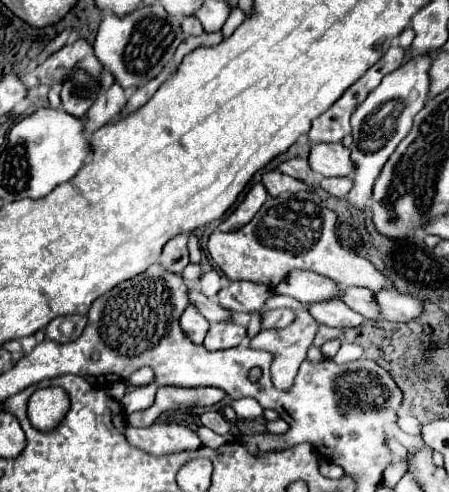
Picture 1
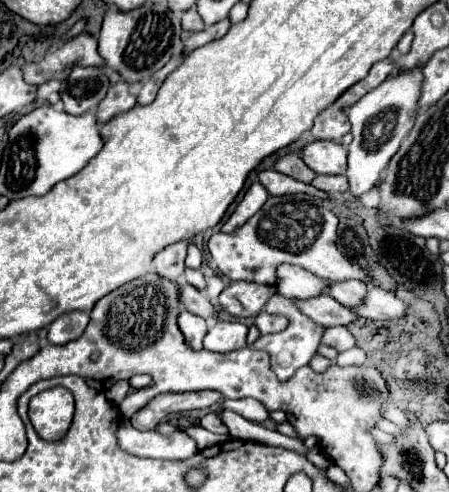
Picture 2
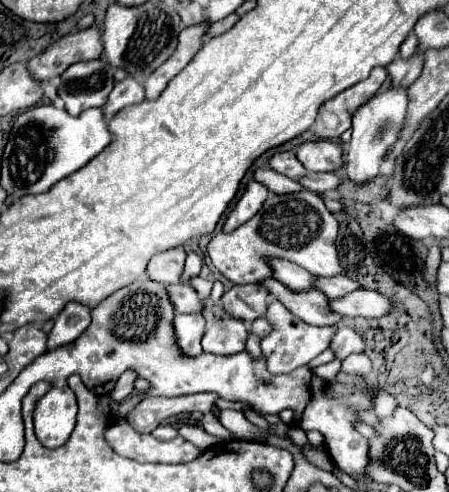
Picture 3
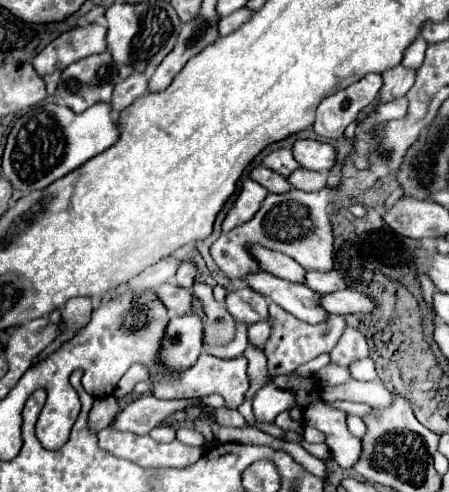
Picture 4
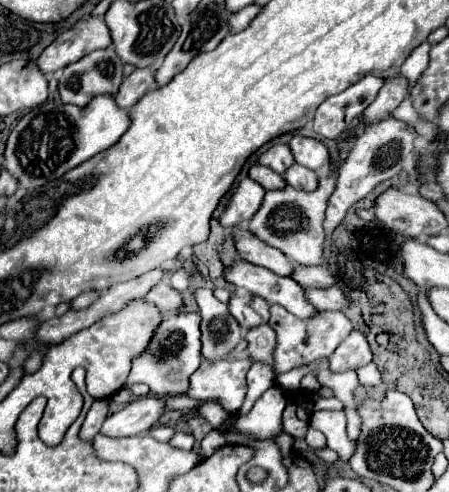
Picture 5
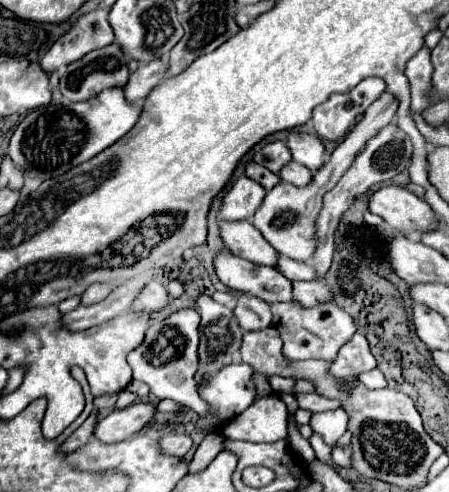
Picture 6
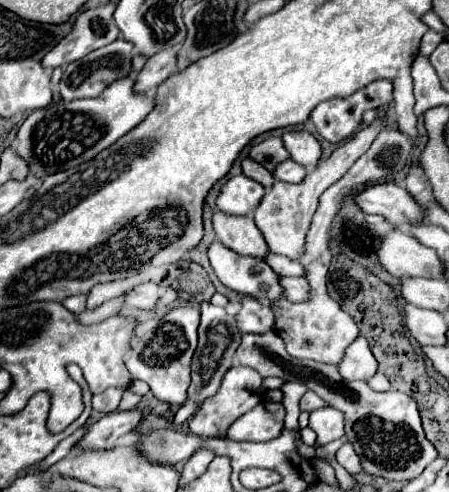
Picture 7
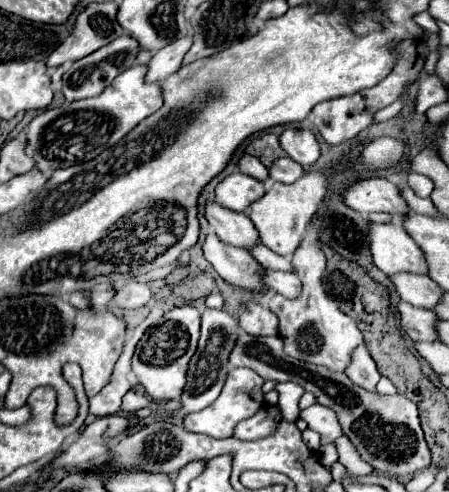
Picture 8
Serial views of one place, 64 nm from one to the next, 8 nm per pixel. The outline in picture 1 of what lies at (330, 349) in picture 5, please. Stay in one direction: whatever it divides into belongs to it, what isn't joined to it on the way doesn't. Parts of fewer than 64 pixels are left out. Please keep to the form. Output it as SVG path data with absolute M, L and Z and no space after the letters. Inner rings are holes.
M274 294L266 300L266 308L274 310L274 308L290 308L294 314L296 314L296 320L284 328L284 330L260 330L252 340L250 340L250 348L254 350L266 350L270 354L274 354L274 362L272 362L272 382L276 388L284 390L284 388L290 388L292 382L294 382L294 376L300 368L300 364L306 360L308 356L308 348L312 346L314 338L316 338L316 332L318 332L318 322L308 314L308 310L304 308L304 304L300 304L298 300L292 300L288 296L280 296L280 294Z

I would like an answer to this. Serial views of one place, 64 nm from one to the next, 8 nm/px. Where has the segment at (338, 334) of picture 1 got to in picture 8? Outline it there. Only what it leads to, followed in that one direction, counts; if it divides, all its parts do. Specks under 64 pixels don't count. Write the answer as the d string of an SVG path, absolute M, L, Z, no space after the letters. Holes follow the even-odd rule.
M360 344L356 352L352 352L352 364L348 366L346 376L352 378L352 382L358 384L360 388L366 388L368 392L376 392L380 372L376 370L376 364L370 360L370 354L364 344Z

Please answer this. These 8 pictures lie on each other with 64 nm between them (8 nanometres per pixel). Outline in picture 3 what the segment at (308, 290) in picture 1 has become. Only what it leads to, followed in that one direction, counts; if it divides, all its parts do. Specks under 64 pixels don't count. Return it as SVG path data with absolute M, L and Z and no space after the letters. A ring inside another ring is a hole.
M270 258L268 260L270 268L272 268L272 276L276 280L280 280L282 284L288 284L288 288L292 290L304 290L304 288L312 288L312 280L314 276L310 272L306 272L304 268L300 268L298 264L284 260L284 258Z

